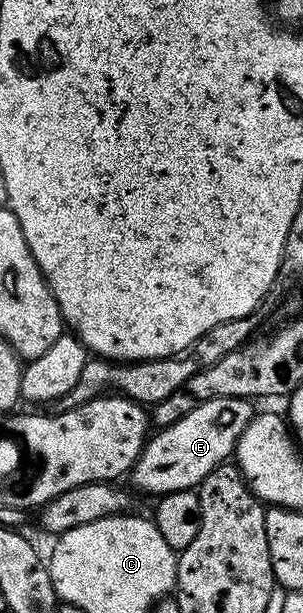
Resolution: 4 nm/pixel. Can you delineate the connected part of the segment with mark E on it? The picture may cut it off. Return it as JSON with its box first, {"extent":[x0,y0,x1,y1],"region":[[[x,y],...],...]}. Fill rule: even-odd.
{"extent":[130,397,255,497],"region":[[[216,397],[198,402],[183,417],[178,416],[160,428],[163,430],[157,435],[152,434],[146,440],[140,456],[130,469],[130,486],[154,497],[179,490],[194,490],[215,467],[224,464],[234,454],[238,439],[255,415],[252,405],[248,398],[243,397]]]}

